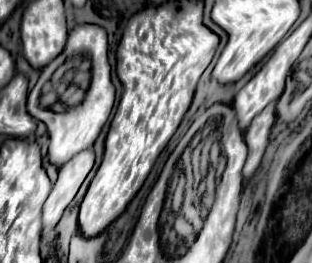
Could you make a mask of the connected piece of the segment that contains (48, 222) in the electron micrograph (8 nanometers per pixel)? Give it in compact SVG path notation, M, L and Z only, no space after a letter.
M92 148L82 150L72 160L68 160L64 166L60 166L58 180L42 208L42 224L46 230L50 230L58 224L62 212L76 196L78 188L82 186L84 178L92 170L92 166L94 166L94 150Z

